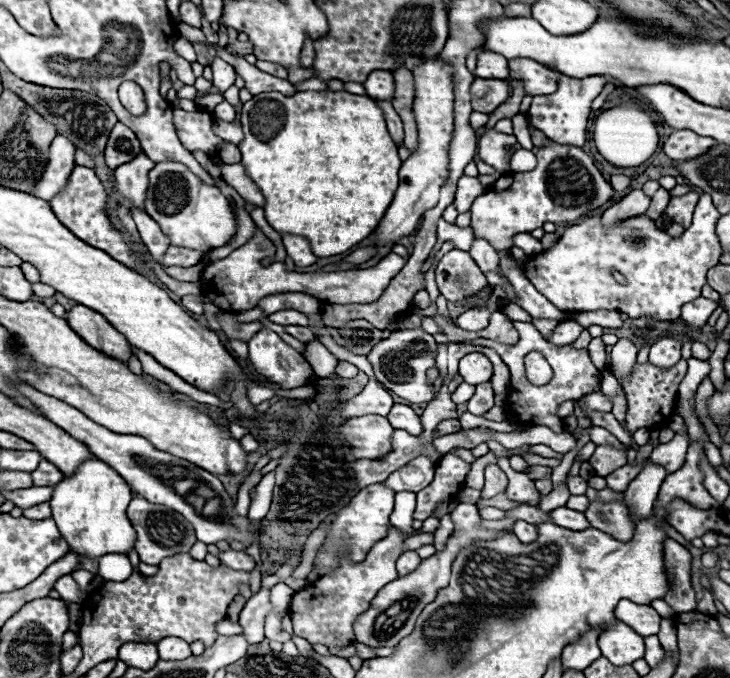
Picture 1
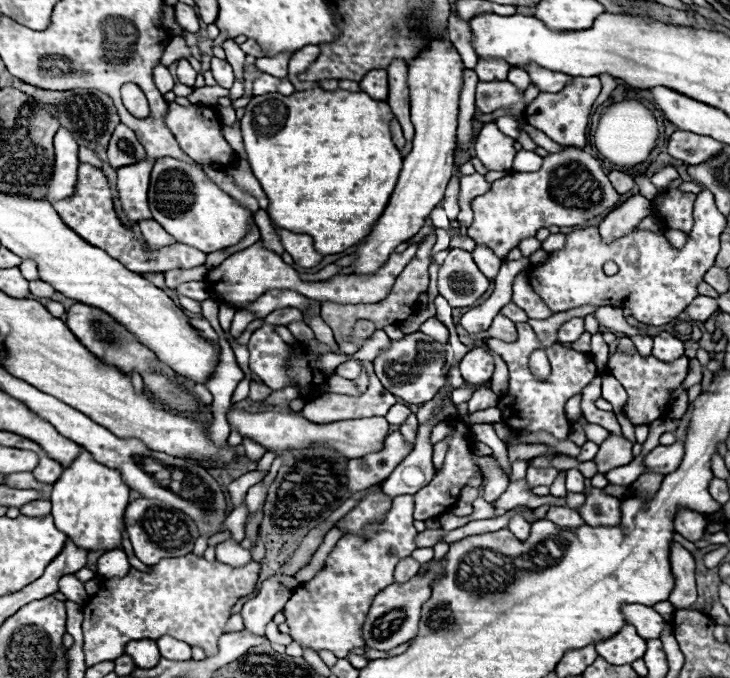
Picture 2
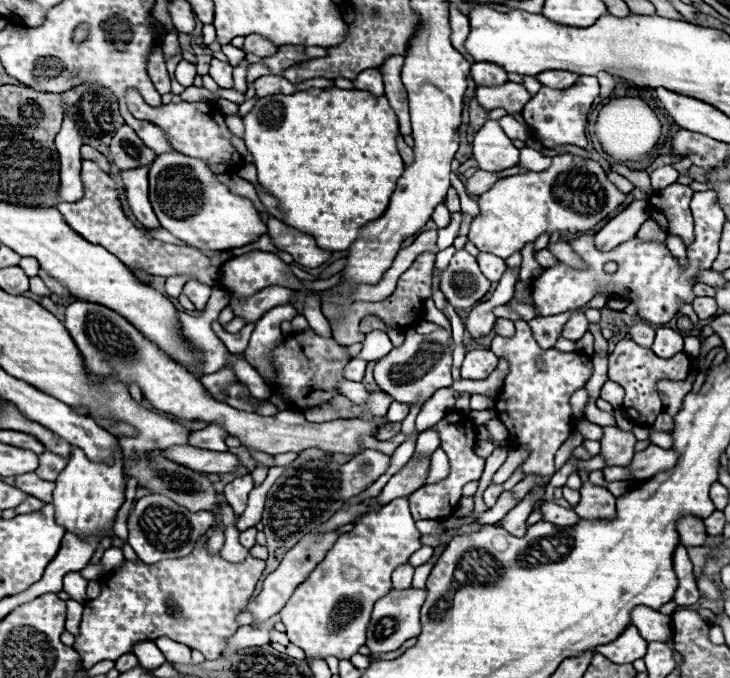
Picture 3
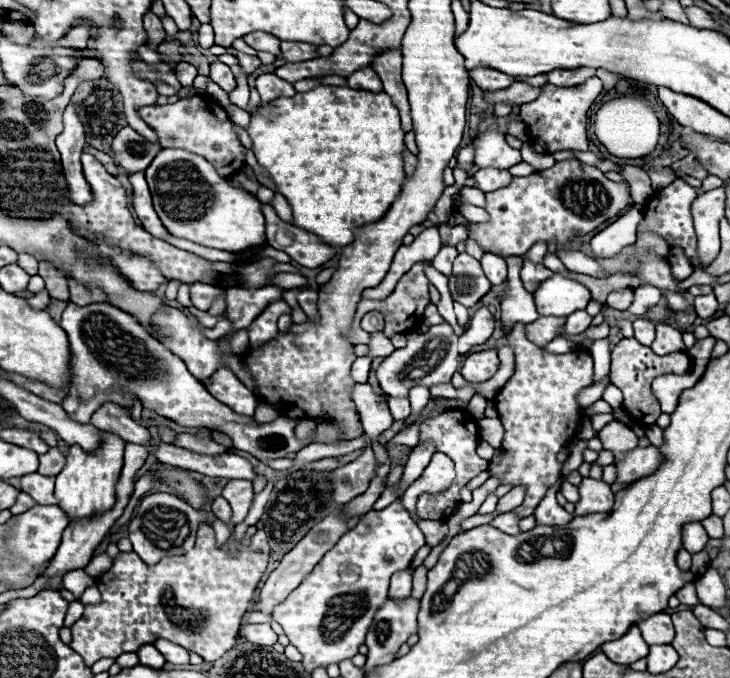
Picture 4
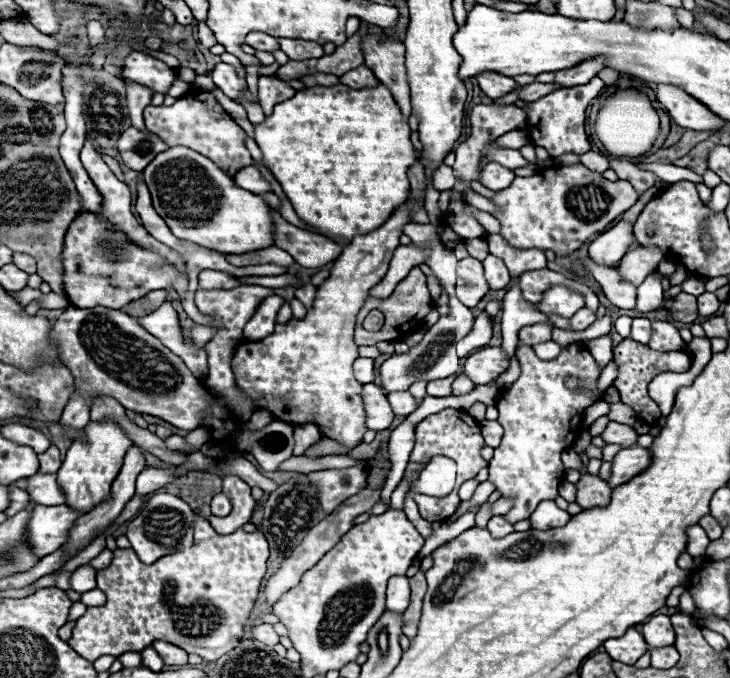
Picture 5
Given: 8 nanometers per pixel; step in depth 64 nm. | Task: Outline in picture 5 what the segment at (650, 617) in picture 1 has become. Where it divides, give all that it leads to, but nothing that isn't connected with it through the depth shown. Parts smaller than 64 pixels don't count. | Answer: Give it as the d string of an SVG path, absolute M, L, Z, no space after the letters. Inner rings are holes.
M666 614L652 616L648 622L642 624L642 636L650 648L672 646L676 640L676 634L674 634L670 616L666 616Z

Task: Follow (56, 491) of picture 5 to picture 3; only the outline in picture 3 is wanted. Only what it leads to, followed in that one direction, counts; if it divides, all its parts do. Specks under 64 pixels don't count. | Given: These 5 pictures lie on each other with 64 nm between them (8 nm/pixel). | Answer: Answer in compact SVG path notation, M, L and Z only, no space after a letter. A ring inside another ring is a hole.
M28 472L28 474L20 474L20 476L14 476L14 486L28 492L30 496L36 496L40 498L42 502L50 504L52 502L52 490L54 490L54 482L48 482L48 480L42 480L38 478L34 472Z

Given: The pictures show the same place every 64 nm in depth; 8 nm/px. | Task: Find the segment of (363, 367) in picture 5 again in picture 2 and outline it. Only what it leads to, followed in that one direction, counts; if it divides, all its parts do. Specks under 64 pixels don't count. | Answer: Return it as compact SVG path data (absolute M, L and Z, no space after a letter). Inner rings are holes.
M348 360L348 362L342 362L338 368L336 368L336 374L346 378L346 380L356 380L358 374L362 372L362 366L354 360Z

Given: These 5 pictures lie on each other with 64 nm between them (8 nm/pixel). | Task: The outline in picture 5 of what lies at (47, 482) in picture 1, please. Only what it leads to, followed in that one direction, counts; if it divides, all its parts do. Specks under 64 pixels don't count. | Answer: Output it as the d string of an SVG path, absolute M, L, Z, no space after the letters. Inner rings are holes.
M50 446L44 454L38 456L40 458L40 472L42 474L56 474L62 466L62 460L60 460L60 452L56 446Z

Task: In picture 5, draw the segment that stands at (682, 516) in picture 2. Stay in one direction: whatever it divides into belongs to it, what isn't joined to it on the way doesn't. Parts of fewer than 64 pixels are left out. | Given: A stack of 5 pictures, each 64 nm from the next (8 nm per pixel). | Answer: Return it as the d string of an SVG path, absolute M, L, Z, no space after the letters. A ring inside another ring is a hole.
M694 524L694 526L690 526L690 528L686 530L686 534L688 534L686 552L688 552L690 556L694 556L694 558L696 558L696 556L705 555L710 540L704 529L698 526L698 524Z

